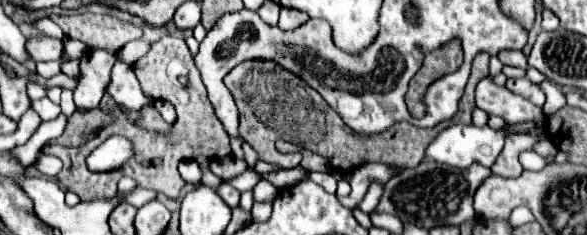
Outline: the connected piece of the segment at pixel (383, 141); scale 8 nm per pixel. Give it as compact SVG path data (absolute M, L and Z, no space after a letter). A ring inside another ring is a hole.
M481 53L475 57L473 67L471 67L471 77L467 81L465 93L459 101L459 111L453 119L439 123L433 129L419 129L411 123L397 123L391 129L377 133L377 135L361 135L351 131L341 117L323 101L323 97L319 93L315 93L305 81L301 79L293 79L293 75L289 75L289 71L285 71L283 67L279 67L273 61L245 61L241 65L237 65L227 77L225 77L225 85L231 91L231 95L235 97L235 103L239 107L239 115L241 115L241 125L239 125L239 133L241 137L255 149L260 160L267 163L277 163L281 167L297 167L302 159L300 152L293 152L281 155L276 149L277 139L285 139L289 143L299 145L301 149L309 149L313 153L323 155L331 169L337 171L351 171L359 165L365 163L395 163L401 167L415 167L423 161L425 157L425 147L437 137L437 131L443 131L445 127L451 127L453 123L471 123L471 113L475 109L475 85L479 83L479 79L483 79L485 75L489 75L487 71L489 65L489 55ZM293 87L301 87L301 97L295 97Z

